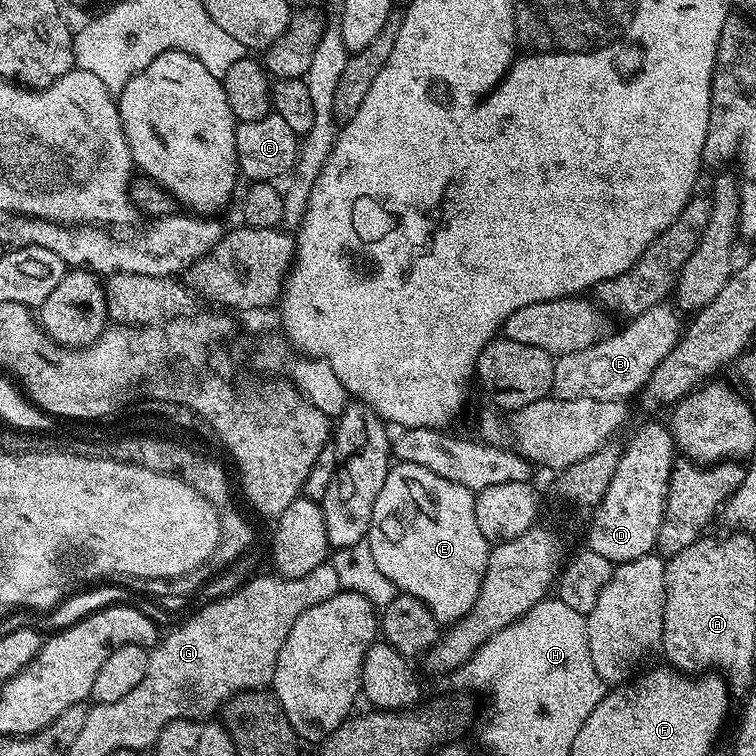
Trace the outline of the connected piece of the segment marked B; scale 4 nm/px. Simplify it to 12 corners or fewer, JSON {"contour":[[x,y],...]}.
{"contour":[[671,303],[555,357],[557,400],[627,401],[674,350]]}

